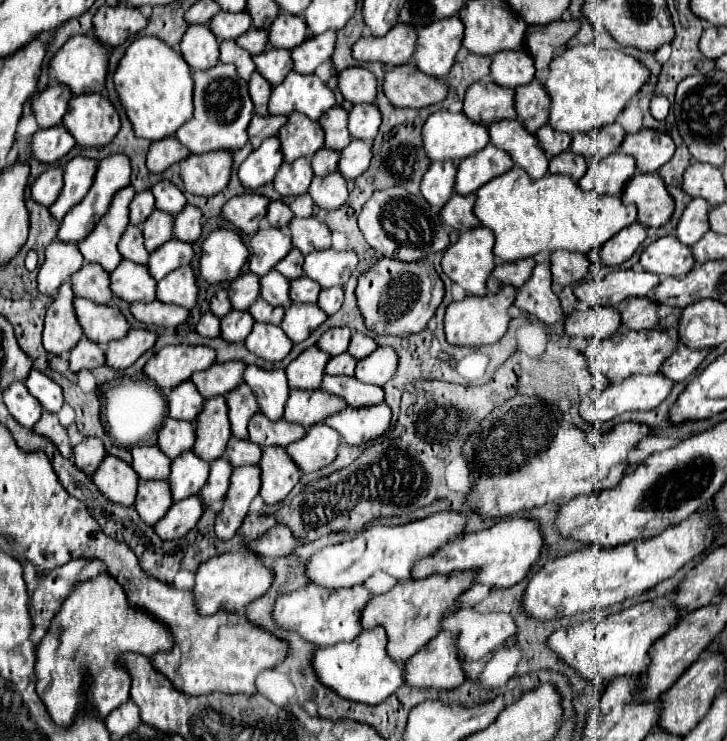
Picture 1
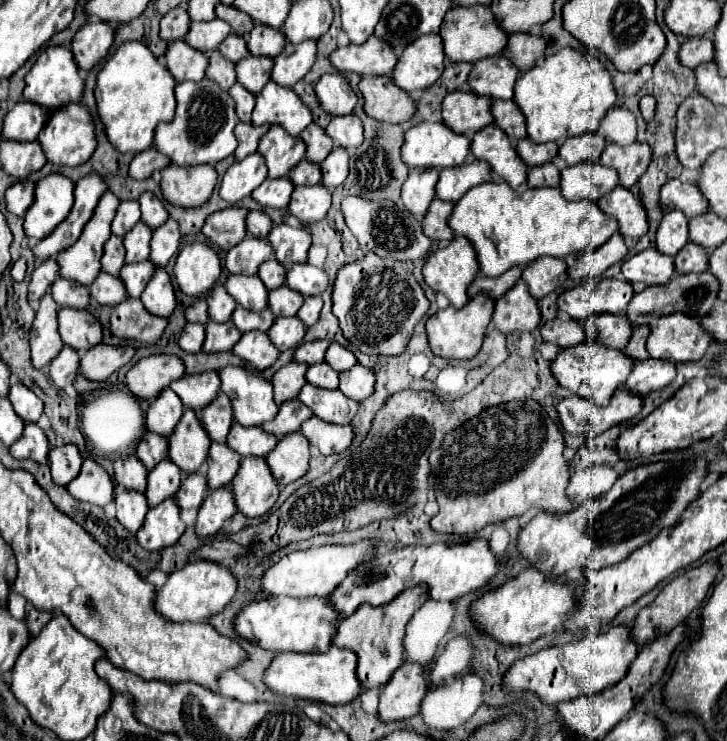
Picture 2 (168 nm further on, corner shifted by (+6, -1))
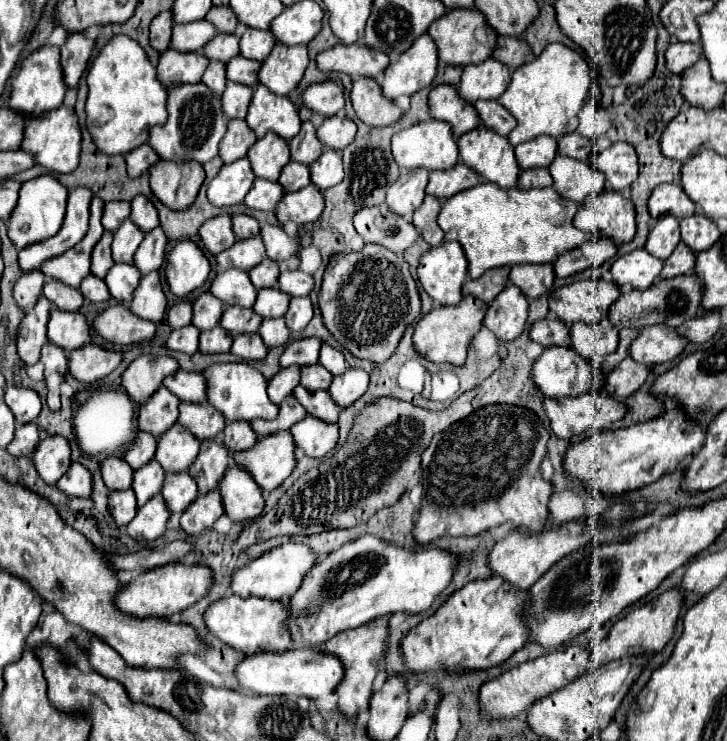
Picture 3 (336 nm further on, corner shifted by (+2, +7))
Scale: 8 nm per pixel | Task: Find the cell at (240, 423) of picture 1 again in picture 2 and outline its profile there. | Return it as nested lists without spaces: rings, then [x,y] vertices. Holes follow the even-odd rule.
[[[218,394],[218,398],[200,410],[200,424],[212,442],[226,442],[228,430],[232,426],[232,410],[228,396]]]

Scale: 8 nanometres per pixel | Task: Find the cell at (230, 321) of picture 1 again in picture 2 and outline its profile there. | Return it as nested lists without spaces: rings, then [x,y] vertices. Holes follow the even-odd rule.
[[[208,322],[206,326],[206,340],[202,346],[202,352],[212,354],[212,352],[226,352],[232,350],[234,344],[240,340],[240,332],[236,332],[236,328],[232,328],[232,322],[224,322],[224,324],[212,324]]]

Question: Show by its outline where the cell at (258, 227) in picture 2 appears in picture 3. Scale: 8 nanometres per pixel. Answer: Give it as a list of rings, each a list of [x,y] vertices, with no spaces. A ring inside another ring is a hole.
[[[240,214],[240,216],[232,218],[232,228],[234,228],[234,234],[238,238],[250,238],[250,236],[256,236],[260,232],[260,222],[254,216]]]

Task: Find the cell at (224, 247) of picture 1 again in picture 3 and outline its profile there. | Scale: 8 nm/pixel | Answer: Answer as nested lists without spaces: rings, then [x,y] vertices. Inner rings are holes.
[[[182,240],[168,254],[166,280],[176,296],[182,298],[192,290],[200,288],[206,282],[208,274],[210,274],[210,260],[206,258],[204,250],[198,248],[196,242]]]

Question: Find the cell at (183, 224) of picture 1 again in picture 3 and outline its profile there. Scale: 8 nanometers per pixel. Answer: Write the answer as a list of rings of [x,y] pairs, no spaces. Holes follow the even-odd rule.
[[[160,226],[144,236],[144,240],[134,256],[134,262],[142,274],[158,270],[164,264],[166,244],[168,244],[168,236],[164,236],[164,230]]]

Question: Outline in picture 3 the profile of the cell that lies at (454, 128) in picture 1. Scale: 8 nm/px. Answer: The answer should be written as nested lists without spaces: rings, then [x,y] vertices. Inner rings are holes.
[[[428,120],[418,122],[392,138],[392,154],[394,160],[400,164],[400,168],[428,168],[428,170],[448,170],[458,162],[456,152],[456,140],[452,136],[450,124],[444,124],[440,120]]]

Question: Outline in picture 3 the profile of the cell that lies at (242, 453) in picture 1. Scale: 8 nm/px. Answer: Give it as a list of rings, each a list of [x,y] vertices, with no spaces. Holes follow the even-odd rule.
[[[202,440],[200,454],[188,470],[192,478],[198,482],[200,494],[208,494],[210,490],[216,488],[216,484],[220,484],[220,476],[224,476],[230,462],[232,462],[232,452],[222,448],[220,442]]]

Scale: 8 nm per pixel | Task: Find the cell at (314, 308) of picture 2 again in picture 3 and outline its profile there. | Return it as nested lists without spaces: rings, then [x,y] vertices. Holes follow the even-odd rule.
[[[302,296],[302,298],[292,298],[290,300],[290,308],[286,312],[286,324],[290,330],[300,332],[314,316],[314,306],[310,296]]]

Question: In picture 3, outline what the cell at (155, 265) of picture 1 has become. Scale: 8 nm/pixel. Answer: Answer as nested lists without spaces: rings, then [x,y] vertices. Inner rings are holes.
[[[114,264],[112,272],[108,272],[108,276],[104,278],[112,298],[116,298],[118,302],[132,302],[132,294],[136,290],[136,286],[140,284],[140,270],[134,264]]]

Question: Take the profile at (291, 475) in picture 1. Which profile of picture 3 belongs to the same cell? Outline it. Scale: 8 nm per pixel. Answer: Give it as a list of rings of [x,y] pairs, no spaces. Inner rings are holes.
[[[230,466],[220,482],[220,494],[224,502],[226,514],[234,522],[254,520],[264,510],[264,492],[260,492],[260,486],[244,472],[244,468]]]

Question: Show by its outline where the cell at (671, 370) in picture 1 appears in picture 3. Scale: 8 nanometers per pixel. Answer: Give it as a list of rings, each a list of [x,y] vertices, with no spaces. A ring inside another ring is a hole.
[[[624,358],[612,372],[608,372],[604,388],[618,400],[626,400],[646,382],[650,372],[652,366],[636,364],[632,358]]]

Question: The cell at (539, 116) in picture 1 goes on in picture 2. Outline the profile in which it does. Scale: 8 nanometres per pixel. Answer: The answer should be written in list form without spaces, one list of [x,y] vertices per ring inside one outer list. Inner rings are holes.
[[[494,100],[492,108],[490,108],[494,122],[498,124],[498,128],[502,128],[508,138],[512,140],[512,136],[516,140],[526,138],[526,128],[524,128],[524,116],[522,112],[516,108],[516,104],[512,104],[512,100]]]

